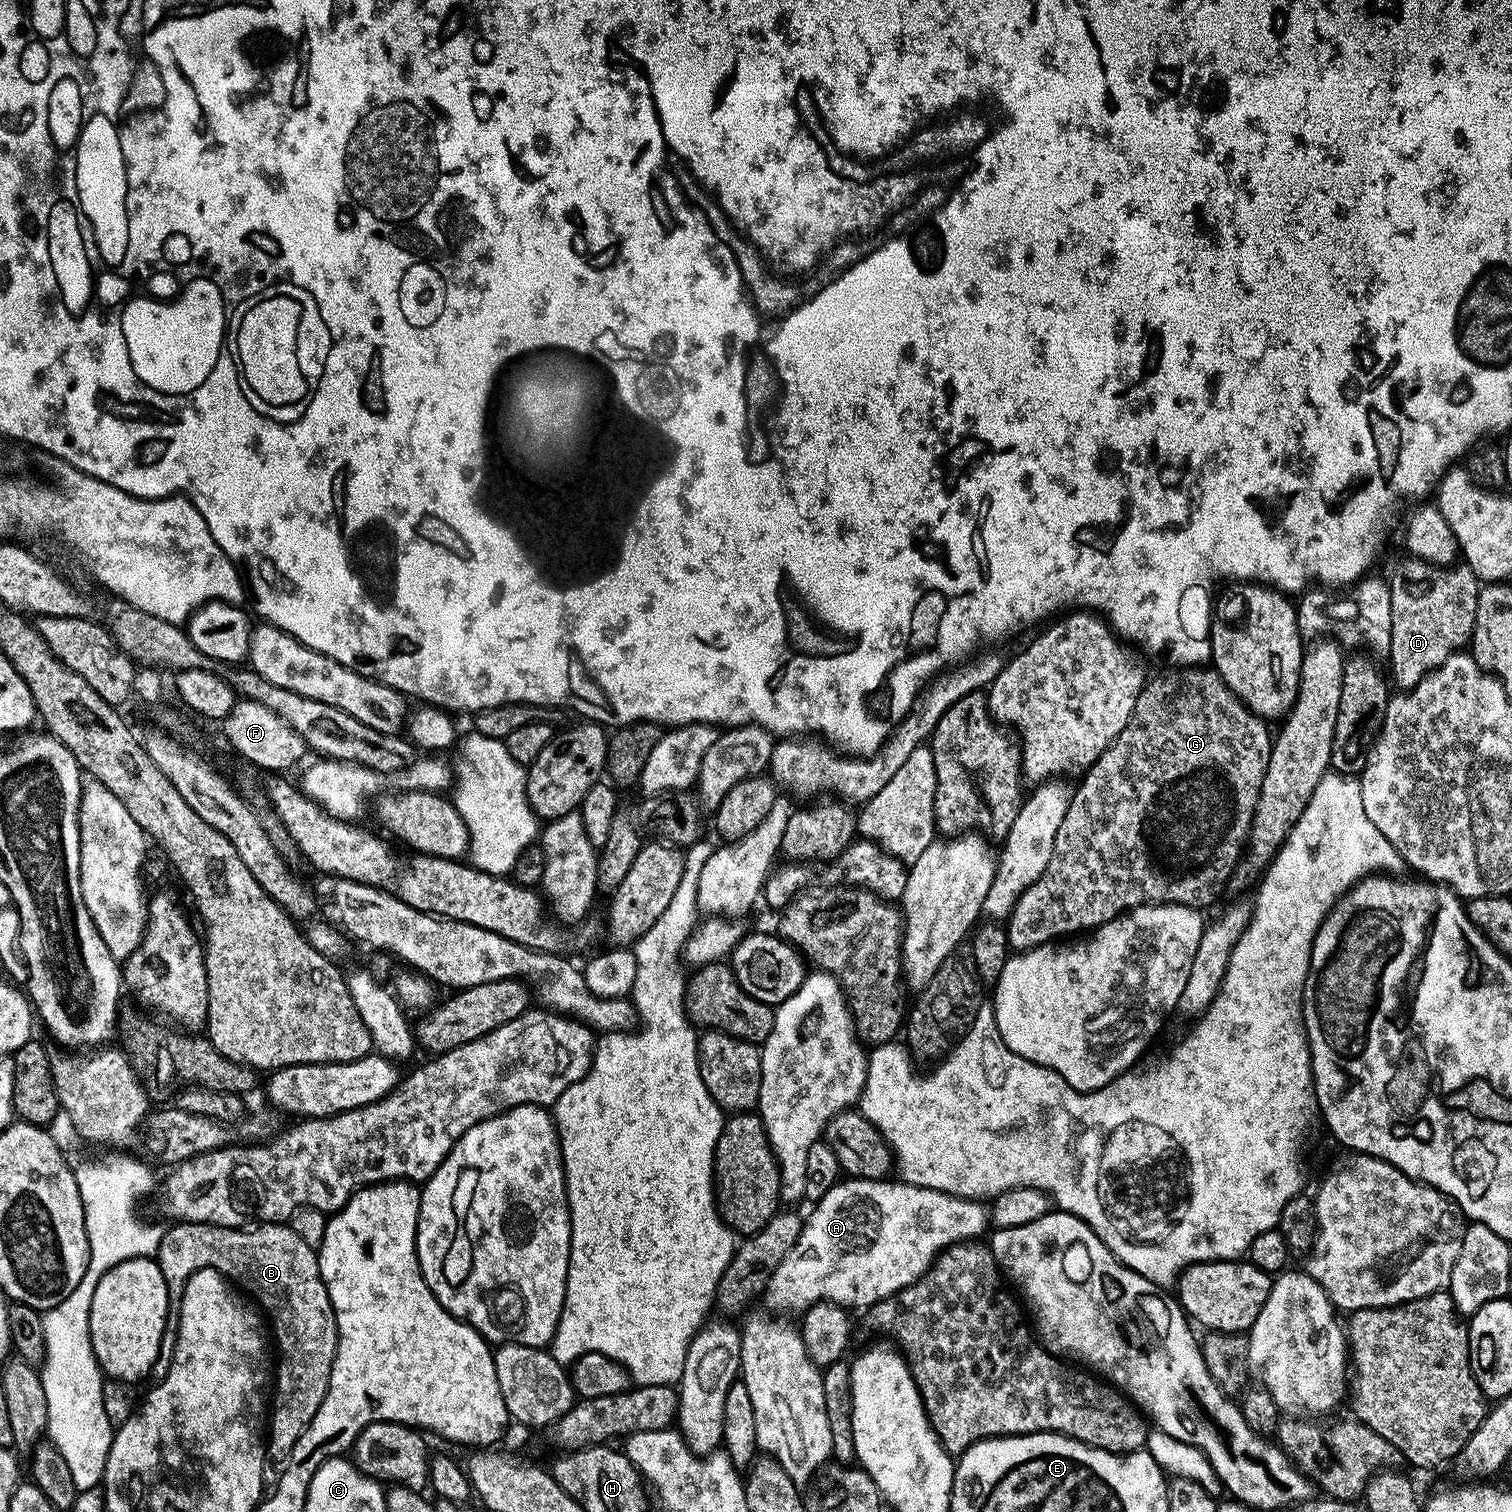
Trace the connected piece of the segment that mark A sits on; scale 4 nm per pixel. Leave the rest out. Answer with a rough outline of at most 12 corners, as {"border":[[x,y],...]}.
{"border":[[841,1179],[764,1285],[867,1310],[990,1228],[979,1199]]}

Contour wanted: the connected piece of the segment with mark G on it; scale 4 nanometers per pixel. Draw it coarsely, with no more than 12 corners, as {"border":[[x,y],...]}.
{"border":[[1215,668],[1151,677],[1083,773],[1013,953],[1204,910],[1274,736]]}

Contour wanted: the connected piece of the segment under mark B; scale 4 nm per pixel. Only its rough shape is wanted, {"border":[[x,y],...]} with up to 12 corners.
{"border":[[183,1222],[154,1257],[170,1370],[184,1281],[218,1270],[276,1335],[283,1465],[326,1398],[338,1346],[317,1249],[284,1222]]}

